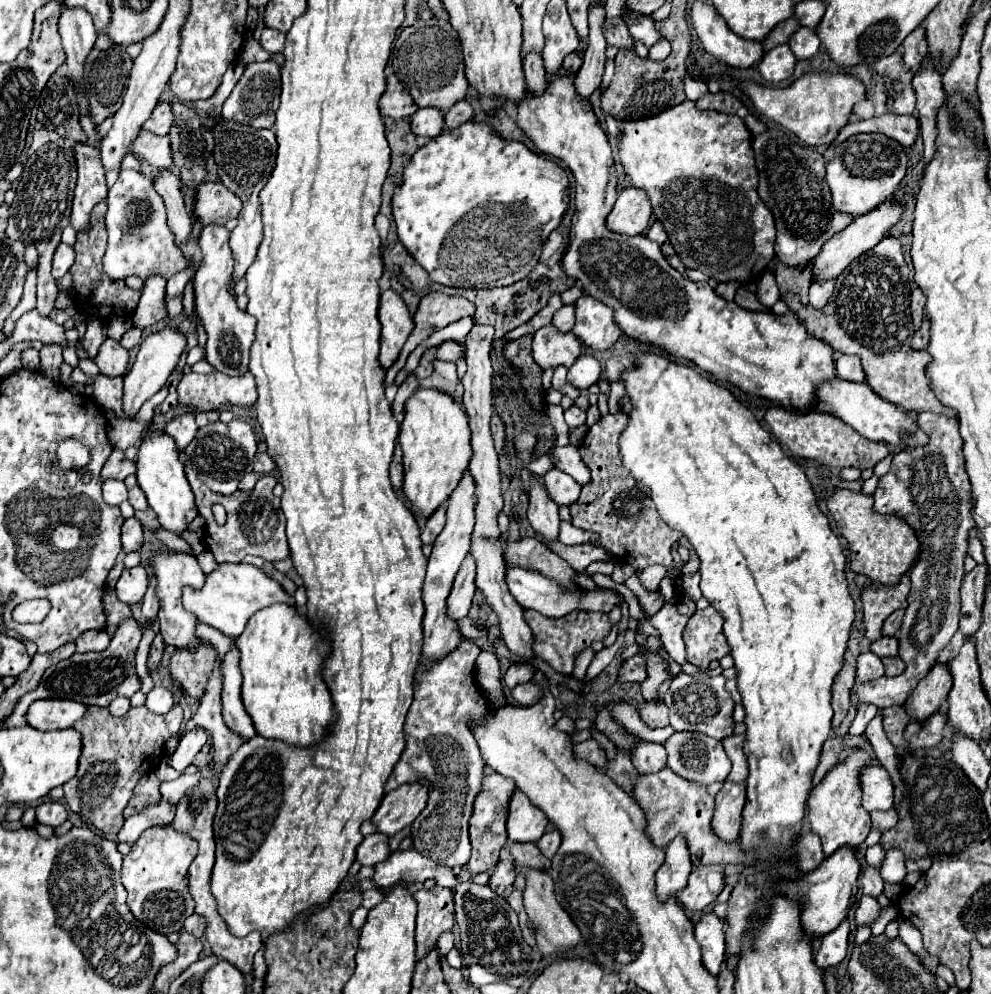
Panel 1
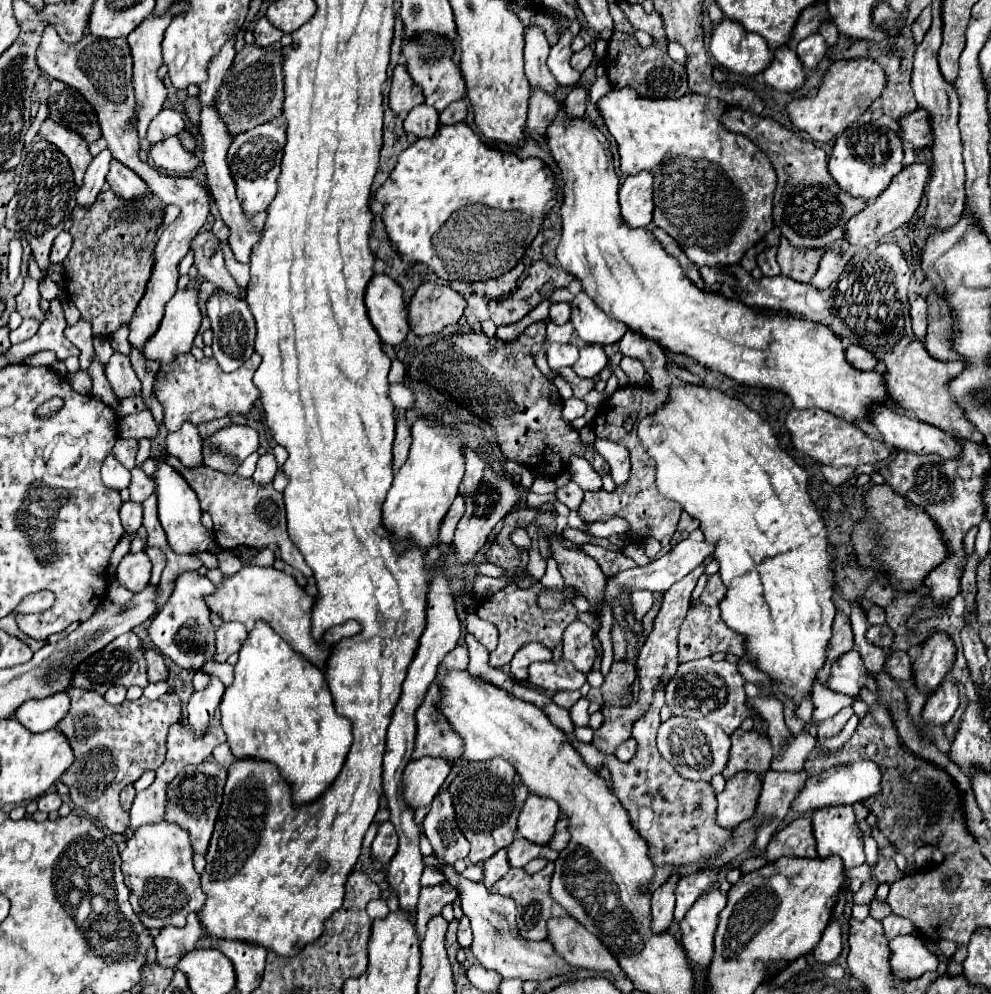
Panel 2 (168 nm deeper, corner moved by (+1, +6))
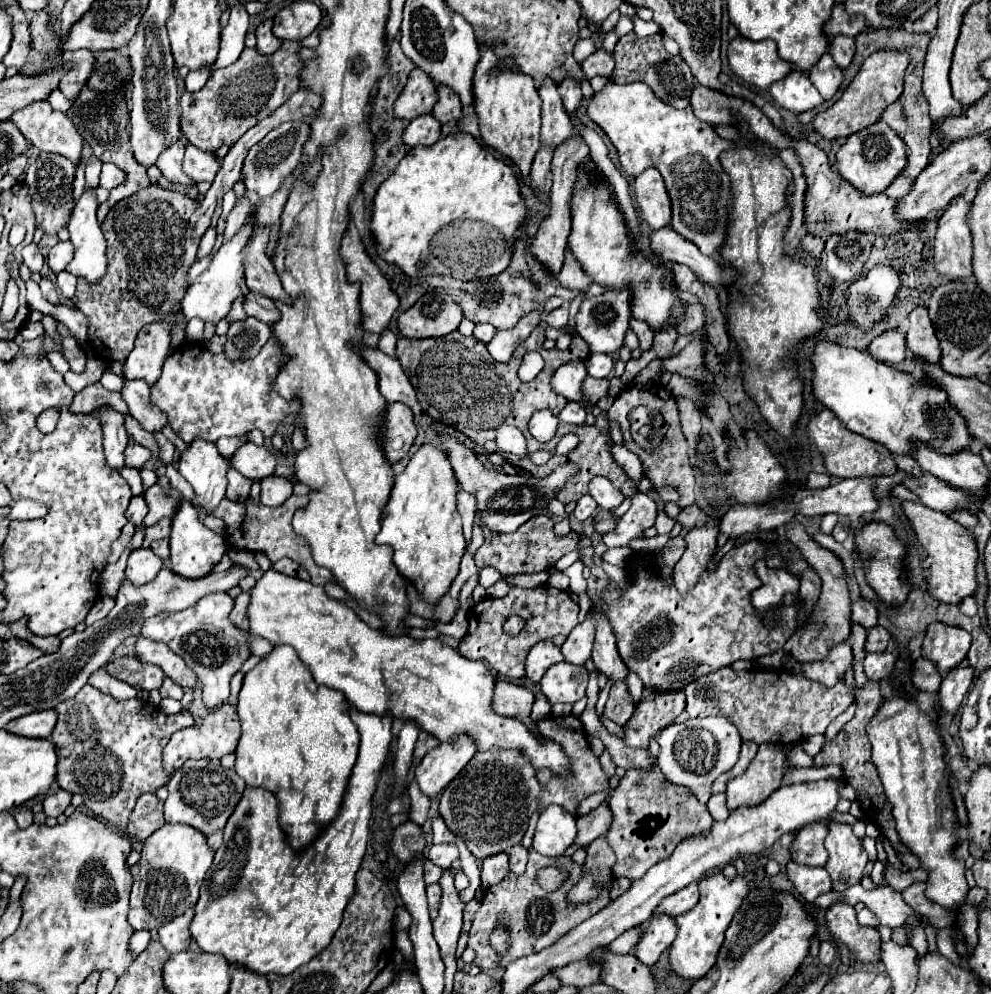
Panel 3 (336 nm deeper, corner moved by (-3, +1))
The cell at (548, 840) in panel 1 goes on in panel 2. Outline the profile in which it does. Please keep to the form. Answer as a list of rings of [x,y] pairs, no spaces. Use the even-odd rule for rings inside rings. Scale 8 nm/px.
[[[562,816],[562,818],[560,818],[560,822],[558,822],[558,826],[556,826],[556,834],[554,834],[552,842],[548,844],[552,850],[564,850],[564,848],[566,848],[568,840],[570,840],[568,824],[570,824],[570,822],[568,822],[568,818],[566,818],[566,816]]]

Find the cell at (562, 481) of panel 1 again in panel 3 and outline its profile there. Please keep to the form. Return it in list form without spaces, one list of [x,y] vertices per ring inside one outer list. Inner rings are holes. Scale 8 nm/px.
[[[582,495],[582,497],[578,499],[578,503],[576,503],[574,517],[576,517],[578,521],[586,521],[588,517],[592,517],[592,515],[594,515],[596,507],[598,507],[598,503],[596,503],[590,495]]]

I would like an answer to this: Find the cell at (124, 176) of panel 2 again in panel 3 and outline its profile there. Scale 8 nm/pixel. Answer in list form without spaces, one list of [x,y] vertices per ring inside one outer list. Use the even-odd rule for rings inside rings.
[[[104,163],[102,165],[102,175],[100,175],[100,185],[110,191],[110,189],[118,187],[120,183],[124,183],[124,171],[120,171],[112,163]]]

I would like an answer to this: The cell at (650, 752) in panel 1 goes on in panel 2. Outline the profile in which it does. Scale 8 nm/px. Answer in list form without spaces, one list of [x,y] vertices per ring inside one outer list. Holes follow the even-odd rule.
[[[630,738],[630,740],[626,740],[626,742],[622,742],[622,744],[618,746],[618,750],[616,750],[616,758],[622,760],[622,762],[628,762],[628,760],[632,760],[634,752],[636,752],[636,740]]]

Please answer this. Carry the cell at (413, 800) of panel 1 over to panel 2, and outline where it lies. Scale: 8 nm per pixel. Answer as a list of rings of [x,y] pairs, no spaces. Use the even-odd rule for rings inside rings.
[[[418,758],[404,770],[404,800],[412,806],[430,806],[446,776],[452,770],[452,762],[446,758]]]

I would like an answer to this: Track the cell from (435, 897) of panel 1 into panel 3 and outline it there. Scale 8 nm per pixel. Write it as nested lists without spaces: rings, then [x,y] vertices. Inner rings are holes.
[[[434,883],[434,885],[428,885],[426,891],[428,891],[428,909],[430,909],[430,919],[436,919],[436,917],[438,917],[438,907],[440,907],[440,895],[442,895],[442,889],[440,889],[438,883]]]

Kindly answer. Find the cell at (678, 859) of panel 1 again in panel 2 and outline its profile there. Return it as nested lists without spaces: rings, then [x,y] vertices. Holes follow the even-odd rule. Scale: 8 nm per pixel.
[[[674,874],[664,886],[660,886],[652,894],[652,932],[662,934],[668,930],[672,918],[674,918],[674,888],[676,888],[678,876]]]

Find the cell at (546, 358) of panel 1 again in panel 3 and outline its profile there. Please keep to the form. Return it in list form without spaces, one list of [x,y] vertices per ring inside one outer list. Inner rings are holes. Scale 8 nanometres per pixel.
[[[568,361],[560,365],[552,375],[552,389],[558,395],[564,395],[568,401],[584,399],[580,393],[580,385],[586,377],[586,367],[582,361]]]

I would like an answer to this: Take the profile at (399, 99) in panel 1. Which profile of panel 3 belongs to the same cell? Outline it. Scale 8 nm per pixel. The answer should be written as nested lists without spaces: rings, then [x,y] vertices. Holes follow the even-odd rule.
[[[416,67],[410,73],[406,87],[402,89],[400,97],[394,103],[394,115],[404,121],[412,121],[422,113],[430,113],[436,101],[438,95],[434,81],[430,79],[430,75],[426,75],[422,69]]]

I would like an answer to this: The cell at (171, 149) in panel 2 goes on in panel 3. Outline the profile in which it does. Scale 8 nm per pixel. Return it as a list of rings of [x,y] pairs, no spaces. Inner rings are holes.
[[[186,145],[186,155],[184,155],[184,173],[192,177],[196,183],[200,181],[212,181],[216,171],[220,169],[220,161],[208,153],[200,151],[192,145]]]

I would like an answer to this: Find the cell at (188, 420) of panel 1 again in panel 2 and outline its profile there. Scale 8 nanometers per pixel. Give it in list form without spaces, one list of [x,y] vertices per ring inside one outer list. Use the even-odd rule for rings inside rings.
[[[184,422],[184,426],[178,432],[168,434],[166,450],[170,456],[176,456],[186,468],[204,466],[204,462],[202,462],[202,438],[198,434],[198,428],[192,426],[190,422]]]

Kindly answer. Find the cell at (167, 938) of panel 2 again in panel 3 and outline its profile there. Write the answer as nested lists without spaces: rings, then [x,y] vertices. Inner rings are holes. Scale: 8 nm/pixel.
[[[188,909],[182,917],[172,919],[170,923],[166,923],[164,927],[160,927],[160,943],[168,953],[180,953],[186,951],[192,943],[192,935],[190,935],[190,923],[192,923],[194,911]]]

